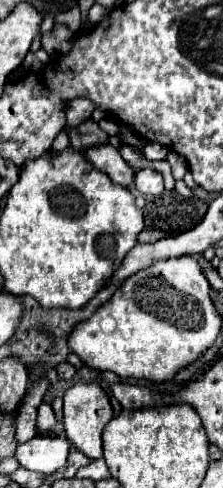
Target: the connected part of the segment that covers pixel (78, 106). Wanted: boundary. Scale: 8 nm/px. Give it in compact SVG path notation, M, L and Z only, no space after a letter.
M82 96L74 98L66 108L66 118L68 118L66 126L80 124L82 120L86 120L92 114L92 110L94 110L94 104L88 98L82 98Z

